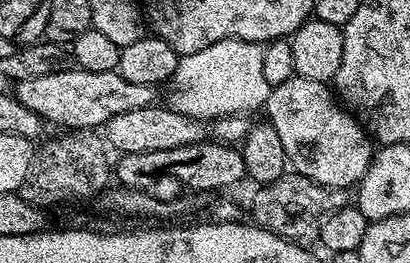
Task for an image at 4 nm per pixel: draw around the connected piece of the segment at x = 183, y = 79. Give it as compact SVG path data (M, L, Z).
M236 38L221 40L201 48L201 52L182 55L170 87L169 105L181 116L198 118L210 124L216 118L234 114L246 115L246 110L266 107L272 84L265 80L262 67L264 47L257 42L242 42Z

